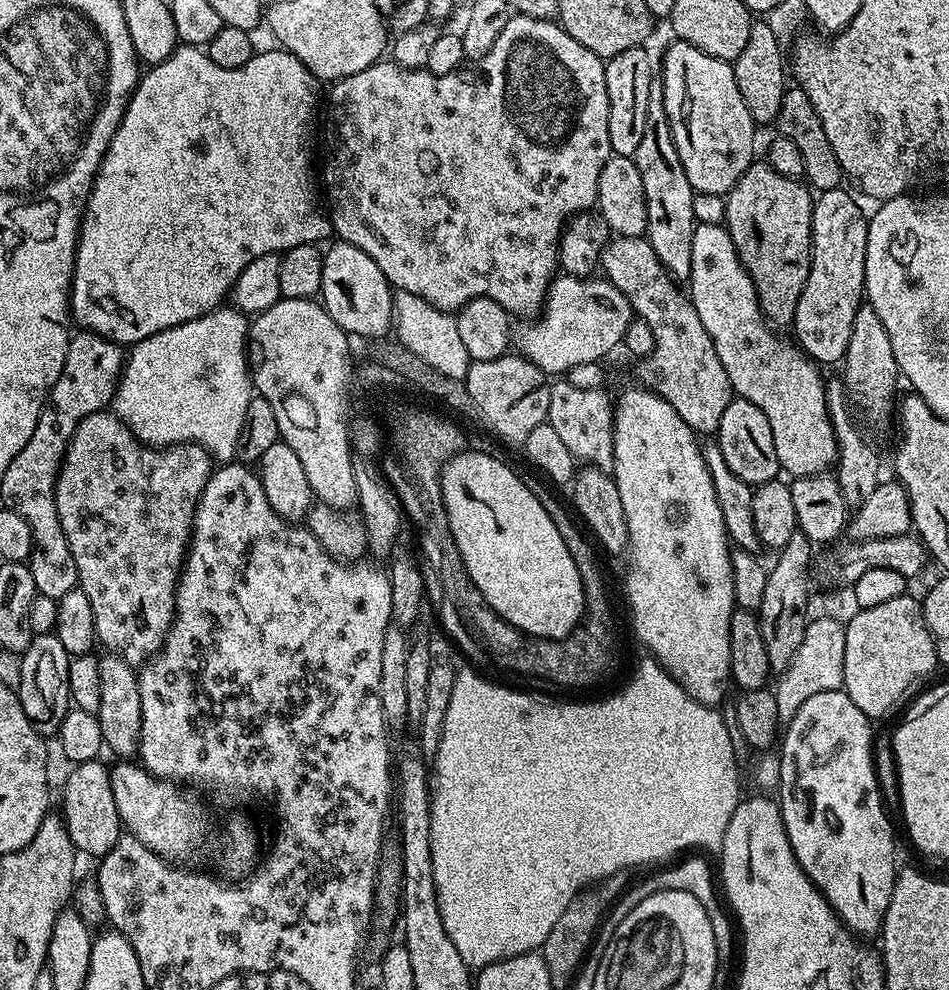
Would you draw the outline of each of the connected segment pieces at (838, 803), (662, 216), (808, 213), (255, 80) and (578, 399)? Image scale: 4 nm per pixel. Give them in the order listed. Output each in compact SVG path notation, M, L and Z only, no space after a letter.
M822 690L822 694L813 694L798 706L778 744L778 803L794 858L798 858L810 882L828 899L844 927L860 938L875 932L877 935L883 929L898 871L896 840L892 837L892 824L884 813L884 800L872 765L872 724L870 717L862 714L843 690Z
M654 78L650 82L650 94L646 97L646 127L642 129L642 138L638 141L638 150L634 157L638 166L638 174L642 178L642 190L644 191L644 201L646 202L646 222L648 230L646 239L650 247L654 250L654 254L658 254L658 262L662 262L662 266L672 275L672 279L677 282L688 282L692 278L692 239L694 238L694 230L697 223L694 218L694 193L690 186L690 178L686 178L686 170L682 170L682 158L678 158L678 146L674 146L674 134L670 130L670 118L666 114L666 98L664 97L663 79Z
M754 162L750 165L742 174L742 178L738 178L738 182L726 193L722 223L734 242L734 250L738 250L742 266L754 282L756 297L764 311L764 319L776 330L784 330L780 328L786 327L787 324L789 327L795 321L798 298L802 298L806 278L812 269L813 203L813 193L803 179L783 176L767 162Z
M177 46L160 64L151 65L141 75L140 82L136 89L132 91L132 96L128 100L128 105L124 108L124 117L102 158L100 168L96 172L96 177L92 183L92 189L88 195L88 205L84 207L84 216L80 220L80 235L76 238L76 265L72 275L72 294L70 297L70 316L73 321L80 323L79 327L85 332L97 332L99 336L105 336L108 340L115 340L121 346L131 346L139 342L142 338L150 338L150 334L158 334L170 326L182 326L182 322L190 322L199 316L205 316L208 312L213 312L221 307L226 300L226 290L231 289L232 281L238 278L242 270L250 262L254 262L256 256L270 254L274 250L287 250L294 246L302 246L305 242L320 242L324 235L329 235L330 220L327 215L316 205L316 184L318 188L318 176L312 173L312 123L316 120L316 86L318 80L312 76L310 70L294 54L285 50L275 50L270 53L258 53L252 55L250 62L246 66L238 66L234 70L226 70L222 66L214 66L210 62L207 51L203 47Z
M560 378L550 387L550 406L547 423L562 438L566 450L585 465L611 469L612 466L612 425L614 423L614 400L605 393L603 387L596 389L578 389Z

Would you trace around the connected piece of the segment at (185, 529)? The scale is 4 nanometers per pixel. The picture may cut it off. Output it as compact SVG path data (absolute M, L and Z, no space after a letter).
M111 410L95 412L82 422L78 422L76 433L64 452L64 460L60 463L60 473L56 476L56 509L58 522L62 526L62 534L66 534L66 542L70 546L70 554L74 554L74 566L78 566L77 585L90 598L90 606L94 606L94 622L96 623L96 639L107 651L120 656L133 666L140 666L160 651L165 638L176 617L176 581L180 579L180 570L184 566L184 557L188 554L188 545L192 542L192 523L196 517L196 504L200 500L202 490L214 471L214 461L209 452L200 444L185 442L169 444L166 448L153 448L143 444L135 434Z

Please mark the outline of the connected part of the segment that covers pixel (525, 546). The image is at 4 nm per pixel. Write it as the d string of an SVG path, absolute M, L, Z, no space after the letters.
M465 450L457 454L457 456L453 456L441 468L440 489L442 490L442 498L444 499L444 506L446 508L446 518L450 522L450 534L458 546L458 554L466 566L466 574L470 574L474 586L478 586L478 590L482 594L484 601L504 621L516 627L518 631L525 632L528 635L537 635L538 638L542 639L566 639L571 635L585 615L584 583L578 572L578 566L574 564L574 560L570 556L570 551L567 550L567 546L563 542L561 535L558 534L558 528L554 524L553 519L546 512L542 503L538 502L538 498L531 492L525 477L523 475L519 476L510 465L503 464L498 457L491 456L488 452L471 452L471 450Z

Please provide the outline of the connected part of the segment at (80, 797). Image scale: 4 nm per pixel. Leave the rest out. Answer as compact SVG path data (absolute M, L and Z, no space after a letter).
M97 758L90 762L82 762L75 765L71 769L72 773L64 780L64 809L62 815L64 823L72 839L72 844L76 847L77 853L88 856L96 856L95 858L103 858L110 850L114 850L114 846L120 841L122 835L122 825L120 823L120 815L118 814L118 806L114 804L114 790L110 790L110 771L109 765L103 764L103 759Z

